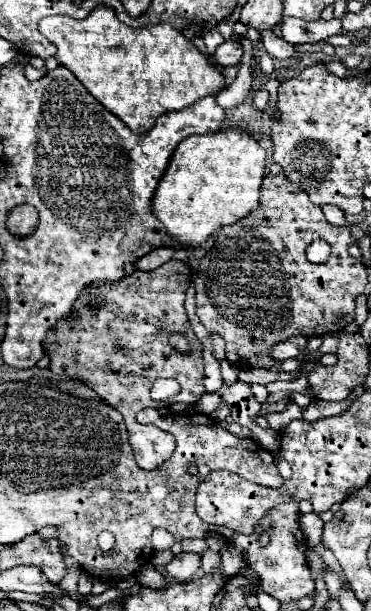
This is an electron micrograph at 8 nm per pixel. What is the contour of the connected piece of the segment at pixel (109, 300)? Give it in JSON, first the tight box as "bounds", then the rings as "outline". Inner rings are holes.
{"bounds":[42,260,206,470],"outline":[[[168,260],[152,272],[134,270],[116,284],[90,284],[90,288],[84,288],[74,302],[76,320],[72,320],[72,324],[56,324],[56,328],[46,334],[46,340],[42,340],[54,374],[80,380],[124,416],[136,462],[144,470],[156,470],[164,464],[172,456],[176,442],[172,434],[160,428],[138,424],[136,414],[142,408],[166,408],[174,402],[196,404],[206,392],[202,342],[190,328],[184,308],[188,276],[192,280],[192,270],[186,262]],[[172,332],[180,332],[190,340],[192,354],[182,356],[168,344]],[[158,378],[178,380],[178,396],[160,402],[152,400],[150,388]]]}

